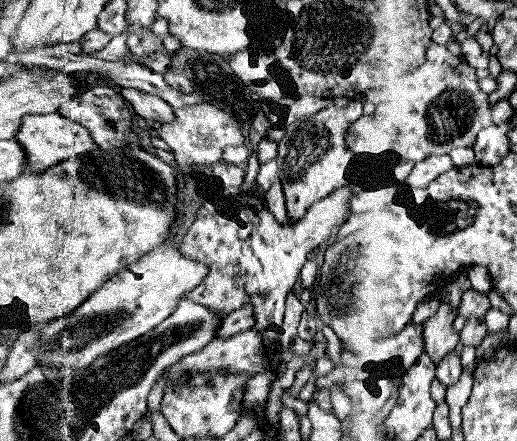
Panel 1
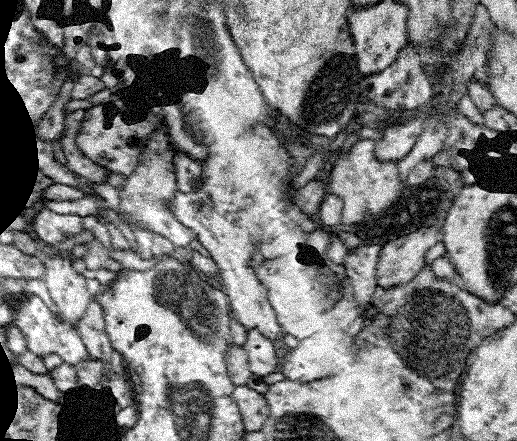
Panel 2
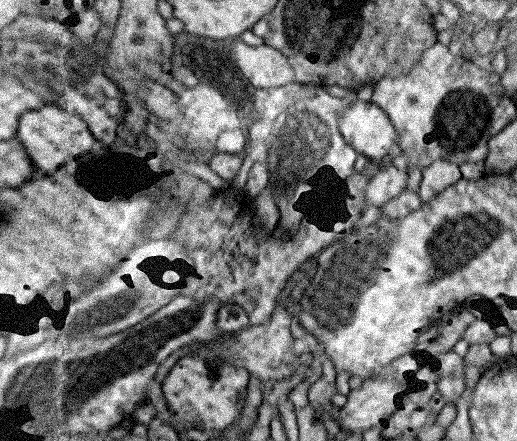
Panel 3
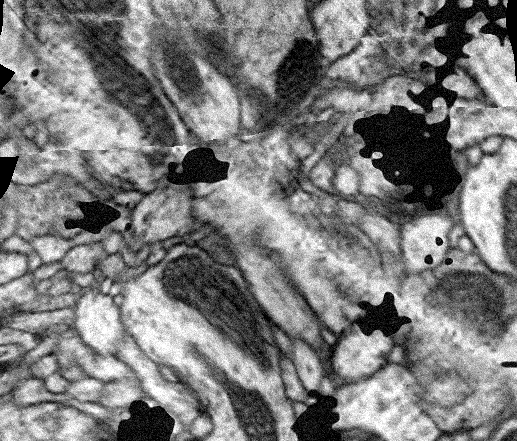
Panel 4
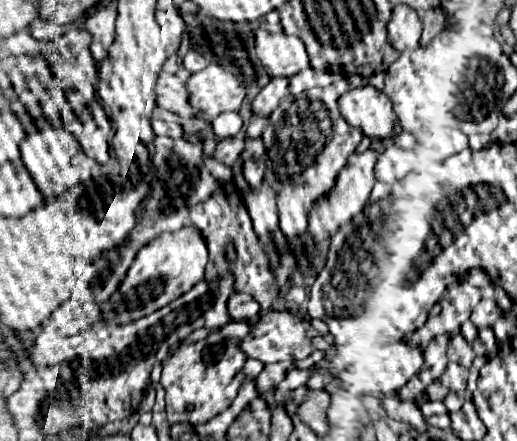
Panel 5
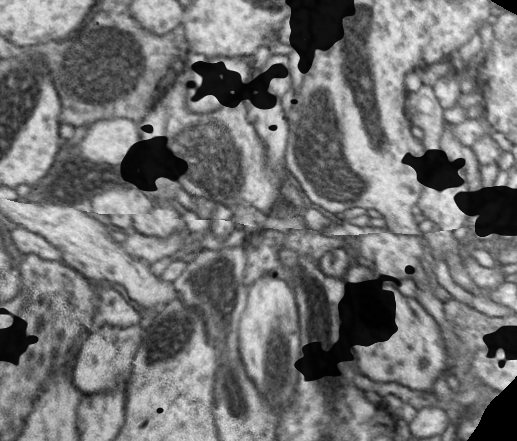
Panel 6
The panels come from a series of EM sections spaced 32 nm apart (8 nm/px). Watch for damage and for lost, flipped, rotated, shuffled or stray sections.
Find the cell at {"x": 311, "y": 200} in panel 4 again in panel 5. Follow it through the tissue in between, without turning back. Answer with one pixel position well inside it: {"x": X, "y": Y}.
{"x": 254, "y": 172}

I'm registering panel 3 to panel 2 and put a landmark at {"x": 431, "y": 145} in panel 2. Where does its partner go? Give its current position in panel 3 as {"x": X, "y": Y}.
{"x": 152, "y": 67}

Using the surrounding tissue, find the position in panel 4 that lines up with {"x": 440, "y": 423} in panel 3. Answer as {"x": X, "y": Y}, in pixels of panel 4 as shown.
{"x": 50, "y": 376}

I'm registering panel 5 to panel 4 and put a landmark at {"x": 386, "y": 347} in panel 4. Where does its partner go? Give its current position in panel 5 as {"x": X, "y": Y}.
{"x": 369, "y": 91}

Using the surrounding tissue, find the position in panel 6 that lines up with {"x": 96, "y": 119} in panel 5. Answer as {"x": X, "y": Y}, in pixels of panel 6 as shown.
{"x": 105, "y": 296}

